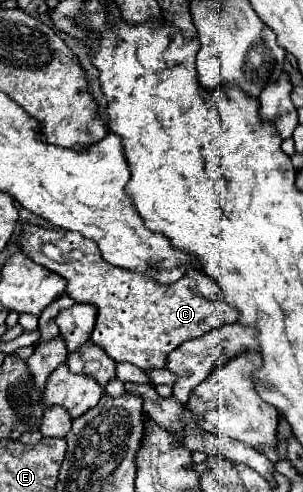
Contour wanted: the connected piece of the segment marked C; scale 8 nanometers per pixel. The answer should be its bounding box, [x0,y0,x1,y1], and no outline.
[17,222,239,370]

